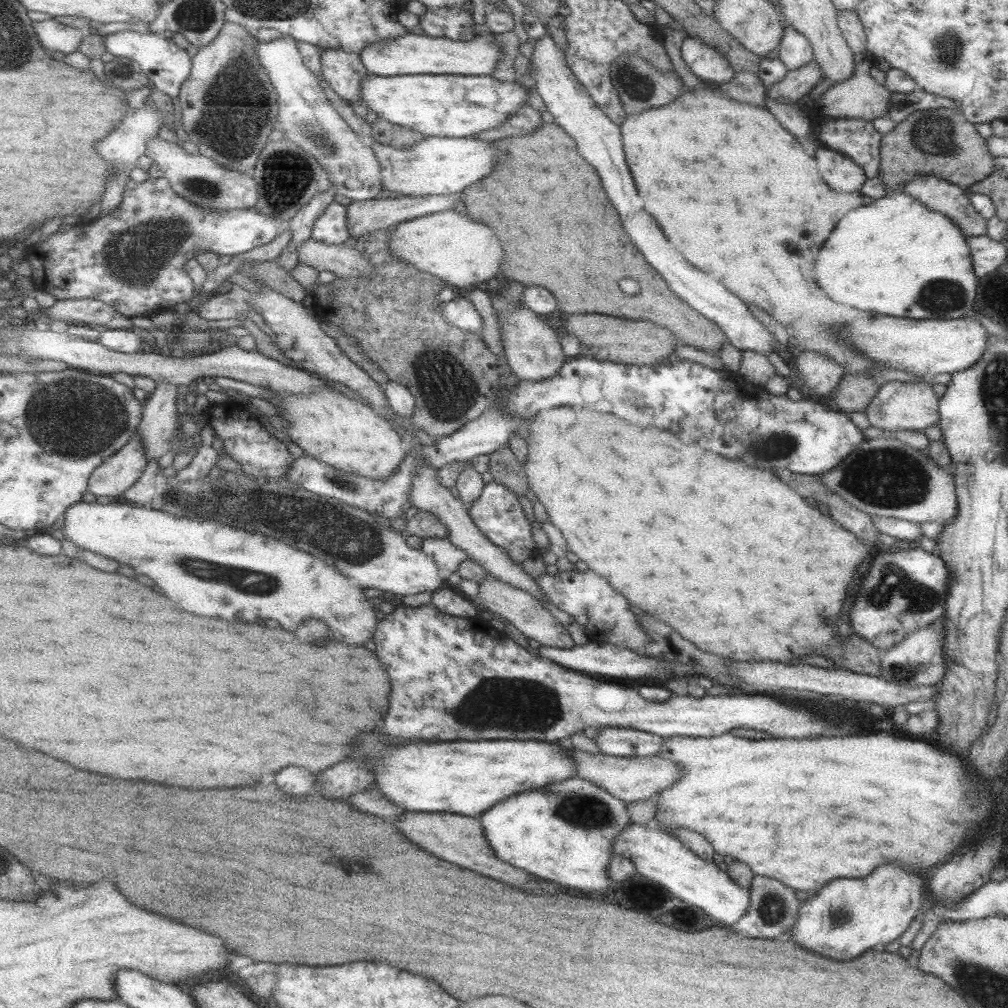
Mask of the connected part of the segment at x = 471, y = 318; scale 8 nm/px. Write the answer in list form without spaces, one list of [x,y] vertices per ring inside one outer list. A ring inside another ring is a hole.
[[[457,296],[451,301],[451,304],[444,304],[443,314],[449,323],[453,323],[464,331],[471,331],[477,336],[482,336],[484,322],[471,300]]]

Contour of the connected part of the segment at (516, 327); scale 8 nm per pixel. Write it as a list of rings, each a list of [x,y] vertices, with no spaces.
[[[505,295],[493,298],[496,313],[501,315],[500,331],[505,343],[505,356],[512,371],[523,380],[539,382],[559,374],[566,363],[568,356],[561,346],[562,332],[551,327],[545,320],[539,318],[539,314],[533,312],[526,303],[510,303]]]

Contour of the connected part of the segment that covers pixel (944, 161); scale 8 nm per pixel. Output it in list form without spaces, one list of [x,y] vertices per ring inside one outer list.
[[[959,109],[913,111],[880,137],[878,177],[887,194],[897,192],[915,177],[933,176],[966,190],[991,174],[993,156],[973,123],[967,122]]]

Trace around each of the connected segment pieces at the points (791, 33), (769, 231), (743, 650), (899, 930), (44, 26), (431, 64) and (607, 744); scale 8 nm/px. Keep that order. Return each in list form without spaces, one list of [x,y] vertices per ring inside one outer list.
[[[788,24],[785,30],[782,30],[782,38],[776,52],[778,60],[783,62],[787,70],[795,70],[813,60],[812,48],[807,38],[795,32]]]
[[[709,87],[686,89],[670,104],[626,114],[619,125],[624,157],[629,170],[633,170],[633,182],[637,182],[641,198],[647,198],[645,210],[653,210],[653,218],[665,238],[689,264],[711,274],[743,302],[753,302],[753,306],[759,306],[763,312],[775,317],[790,334],[795,351],[826,354],[841,365],[845,373],[871,376],[865,368],[885,368],[850,348],[838,336],[833,336],[833,330],[839,324],[861,316],[871,318],[875,314],[827,300],[815,282],[811,282],[815,254],[837,220],[849,208],[853,210],[861,204],[860,192],[831,190],[821,180],[815,160],[803,154],[798,138],[783,129],[771,112],[753,104],[723,98],[721,92],[717,94]]]
[[[560,406],[537,413],[532,433],[528,436],[528,459],[523,471],[528,485],[550,517],[549,522],[563,534],[568,549],[588,565],[588,570],[607,580],[607,584],[615,592],[623,594],[631,606],[635,604],[647,614],[669,624],[697,650],[721,654],[733,660],[777,660],[789,664],[788,660],[797,657],[820,655],[837,632],[837,619],[844,616],[841,614],[841,602],[845,600],[851,572],[857,572],[859,564],[869,556],[867,548],[859,544],[857,538],[853,540],[851,532],[835,524],[829,516],[807,506],[770,469],[747,468],[743,462],[721,458],[697,444],[683,444],[675,434],[669,434],[669,430],[635,426],[613,414],[579,410],[574,406]]]
[[[889,864],[879,866],[865,878],[837,878],[827,882],[818,891],[811,893],[811,900],[801,901],[797,920],[790,930],[790,940],[801,944],[803,949],[813,950],[821,956],[835,960],[851,960],[869,949],[881,949],[887,942],[897,940],[921,913],[924,882],[917,872],[907,872],[903,866]]]
[[[51,18],[45,22],[37,22],[37,34],[43,46],[49,52],[60,52],[64,55],[78,52],[83,43],[83,32],[79,28],[61,24],[59,20]]]
[[[405,34],[401,38],[389,38],[373,44],[363,54],[361,61],[370,74],[377,76],[402,76],[415,74],[463,74],[492,76],[501,64],[503,47],[497,43],[497,36],[478,34],[471,41],[455,41],[449,38],[432,38],[423,34]]]
[[[618,726],[597,729],[594,743],[599,752],[615,757],[647,757],[658,753],[663,736]]]

